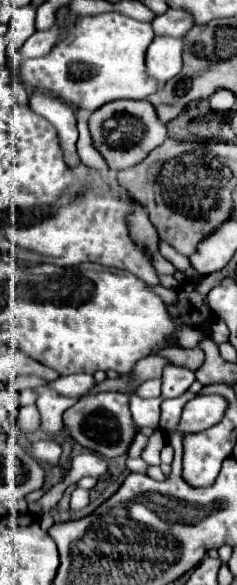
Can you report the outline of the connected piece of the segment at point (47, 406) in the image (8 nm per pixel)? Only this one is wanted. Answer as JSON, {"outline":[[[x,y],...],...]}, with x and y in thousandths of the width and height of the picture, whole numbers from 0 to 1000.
{"outline":[[[160,662],[160,685],[152,685],[152,696],[169,703],[169,733],[211,744],[211,747],[236,747],[236,740],[262,737],[262,709],[270,703],[321,689],[321,682],[304,679],[262,679],[245,675],[236,668],[219,665],[194,665],[194,662]]]}

